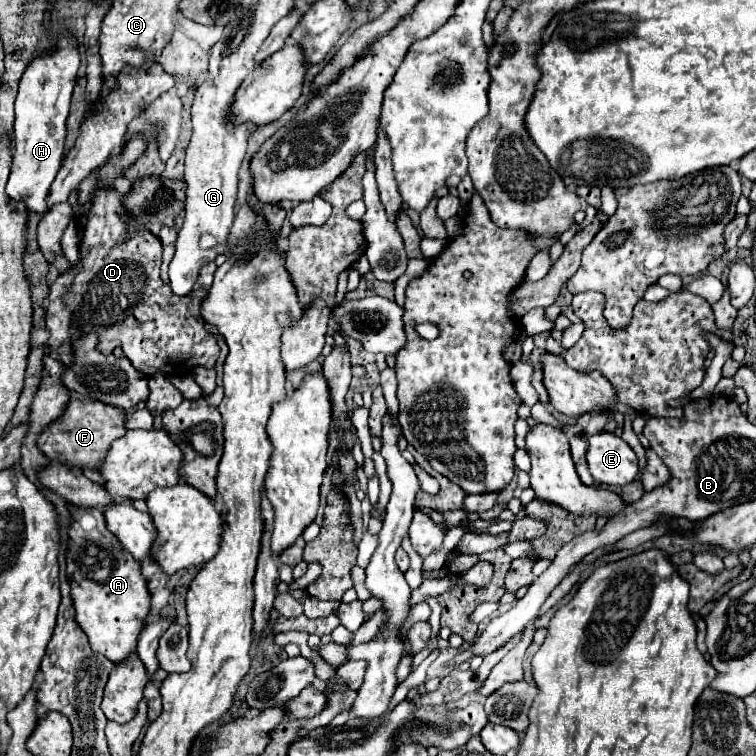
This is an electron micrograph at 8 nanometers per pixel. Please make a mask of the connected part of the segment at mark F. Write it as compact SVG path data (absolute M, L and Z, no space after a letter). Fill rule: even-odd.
M70 398L70 404L66 406L66 412L54 420L54 424L50 424L50 428L46 428L46 432L42 432L42 436L38 436L38 450L44 452L44 456L52 462L48 462L46 466L38 468L38 478L40 484L56 494L60 494L66 502L80 506L80 508L106 508L108 504L112 504L114 500L110 498L110 494L106 494L106 490L98 484L92 484L80 468L88 466L88 468L98 468L98 464L102 462L102 458L106 456L110 444L118 438L126 434L124 428L124 420L126 420L126 412L122 412L120 408L96 402L96 400L78 400L78 398Z

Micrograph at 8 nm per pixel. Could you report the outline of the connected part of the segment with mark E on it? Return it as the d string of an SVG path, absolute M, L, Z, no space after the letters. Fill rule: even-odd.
M600 432L588 438L586 460L598 484L626 486L638 476L634 450L616 434Z

